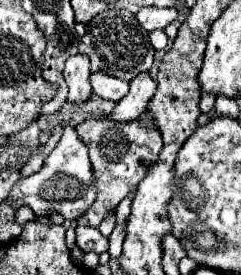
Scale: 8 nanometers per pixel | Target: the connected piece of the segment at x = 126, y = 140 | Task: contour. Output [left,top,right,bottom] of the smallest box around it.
[77,114,163,226]

